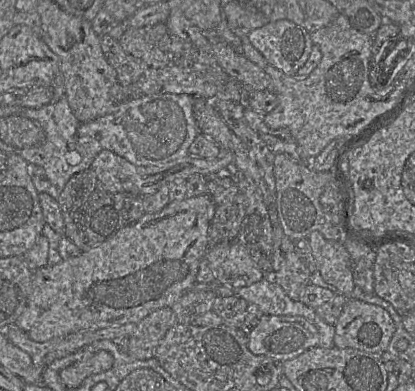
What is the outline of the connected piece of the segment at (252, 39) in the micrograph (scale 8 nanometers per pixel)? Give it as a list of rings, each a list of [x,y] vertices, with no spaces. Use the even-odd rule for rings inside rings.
[[[281,19],[249,32],[248,40],[265,60],[286,75],[295,75],[308,59],[312,40],[310,33]]]

